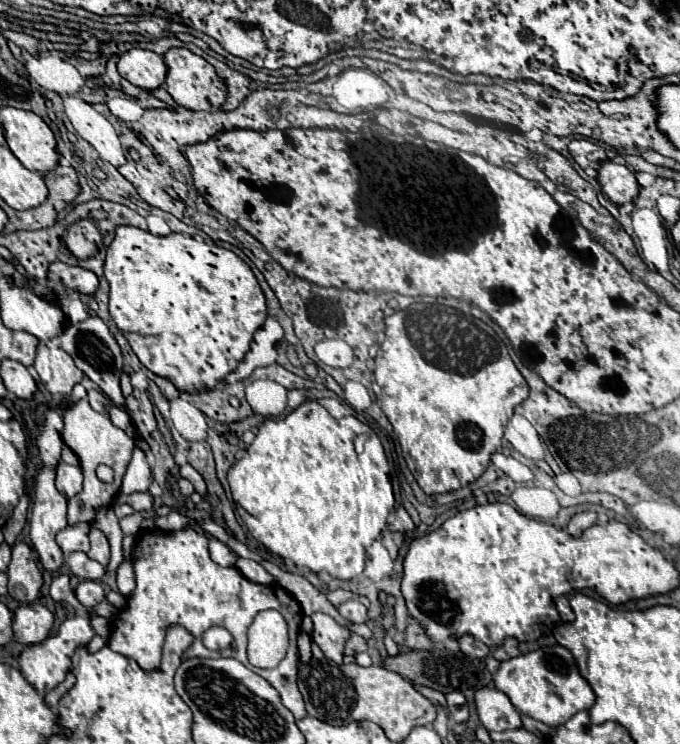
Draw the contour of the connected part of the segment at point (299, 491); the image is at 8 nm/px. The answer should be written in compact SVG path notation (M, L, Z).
M304 401L300 407L296 407L284 419L266 419L260 425L254 443L246 449L246 455L230 467L228 483L230 483L230 489L232 489L234 503L242 509L242 511L238 511L242 521L246 523L252 537L258 543L262 543L268 551L280 555L282 559L292 559L298 567L308 567L314 573L326 571L330 577L336 577L336 579L352 579L352 577L356 577L364 571L366 545L380 539L380 533L386 527L386 517L394 509L394 493L392 493L392 483L390 475L388 475L390 471L391 466L386 459L385 450L382 449L382 443L380 443L378 435L368 425L360 423L356 417L334 419L322 405L318 405L318 401Z

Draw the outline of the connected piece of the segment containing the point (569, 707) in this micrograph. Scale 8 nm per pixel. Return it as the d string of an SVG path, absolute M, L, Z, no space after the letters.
M562 645L536 649L500 663L498 673L494 675L494 685L508 695L522 715L542 721L548 727L560 727L578 711L588 711L590 705L594 705L594 691L582 681L582 677L578 677L574 657L570 657L570 651Z

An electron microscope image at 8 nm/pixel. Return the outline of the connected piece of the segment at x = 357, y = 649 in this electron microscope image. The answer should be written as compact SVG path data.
M352 635L352 637L348 639L348 643L346 643L344 653L346 653L346 655L356 655L356 653L362 653L362 651L366 651L366 649L368 649L368 643L366 643L360 635Z

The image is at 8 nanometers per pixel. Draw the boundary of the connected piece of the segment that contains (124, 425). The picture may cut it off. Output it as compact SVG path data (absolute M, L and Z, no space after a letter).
M112 405L108 411L109 418L111 422L117 427L122 429L128 436L135 436L136 430L131 421L128 413Z

